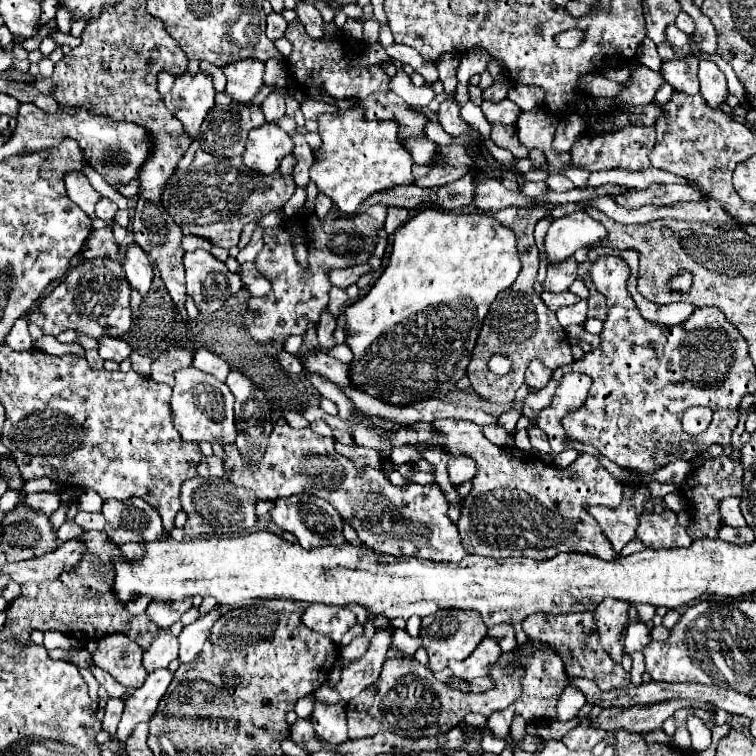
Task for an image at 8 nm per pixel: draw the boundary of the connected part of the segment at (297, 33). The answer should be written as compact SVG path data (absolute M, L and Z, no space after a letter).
M291 23L285 31L285 39L293 43L293 53L287 57L287 71L291 81L301 87L303 91L323 91L331 95L333 99L347 99L347 97L361 97L359 105L365 109L367 121L387 121L395 119L399 123L399 135L405 141L405 147L409 149L413 161L417 165L429 165L439 157L439 147L427 139L425 135L425 115L409 111L409 105L395 97L395 93L389 91L389 77L381 71L379 65L371 67L353 67L351 61L361 55L365 45L345 41L341 31L335 29L333 23L325 23L325 41L315 41L305 33L303 23Z

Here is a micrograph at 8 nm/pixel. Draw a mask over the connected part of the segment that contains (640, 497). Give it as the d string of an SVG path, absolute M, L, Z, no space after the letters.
M625 485L625 499L617 509L607 509L603 506L589 507L589 513L601 525L603 533L607 535L617 553L621 553L621 549L635 537L639 515L643 513L643 503L647 499L651 499L647 485L639 487Z

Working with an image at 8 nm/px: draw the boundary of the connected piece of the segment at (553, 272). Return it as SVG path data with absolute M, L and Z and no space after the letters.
M567 259L565 263L561 263L561 267L549 267L543 289L551 293L561 293L569 289L571 283L577 279L577 267L579 265L573 259Z

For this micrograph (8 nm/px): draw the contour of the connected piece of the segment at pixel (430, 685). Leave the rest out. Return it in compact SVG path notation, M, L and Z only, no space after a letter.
M515 651L503 653L499 661L491 667L491 679L497 683L495 689L487 693L461 693L445 683L437 681L433 673L427 677L409 675L411 671L431 671L421 665L415 657L401 657L401 659L387 659L381 677L373 683L361 697L347 703L347 725L349 725L349 739L363 739L371 737L379 731L393 731L399 735L409 737L433 737L439 733L447 733L449 729L457 727L467 713L481 713L489 717L497 709L505 709L521 695L521 679L523 669L517 665Z

